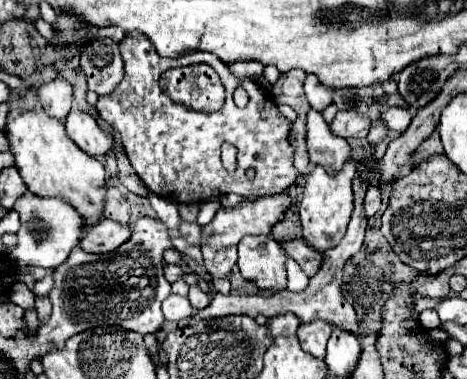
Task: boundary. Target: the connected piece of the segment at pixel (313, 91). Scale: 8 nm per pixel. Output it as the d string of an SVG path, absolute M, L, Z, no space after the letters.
M310 74L304 82L304 92L306 92L306 100L314 110L324 110L326 106L330 106L334 102L334 90L328 86L322 86L318 82L318 78L314 74Z

